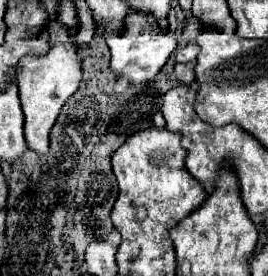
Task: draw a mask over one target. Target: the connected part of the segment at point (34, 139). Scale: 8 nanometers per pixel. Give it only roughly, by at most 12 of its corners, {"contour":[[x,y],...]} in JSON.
{"contour":[[75,42],[17,64],[27,146],[45,156],[81,82]]}

